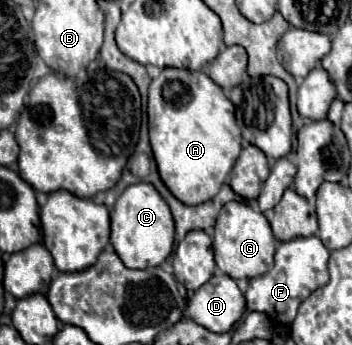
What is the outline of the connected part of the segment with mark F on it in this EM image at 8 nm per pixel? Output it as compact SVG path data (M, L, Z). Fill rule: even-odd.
M299 237L299 239L291 239L291 241L281 243L275 253L273 269L267 271L265 275L253 277L249 281L249 287L245 291L247 311L249 313L259 311L259 313L267 315L267 319L271 321L271 325L275 329L289 327L297 315L297 307L315 289L327 285L327 281L329 281L327 261L329 261L329 251L319 241L319 237Z

